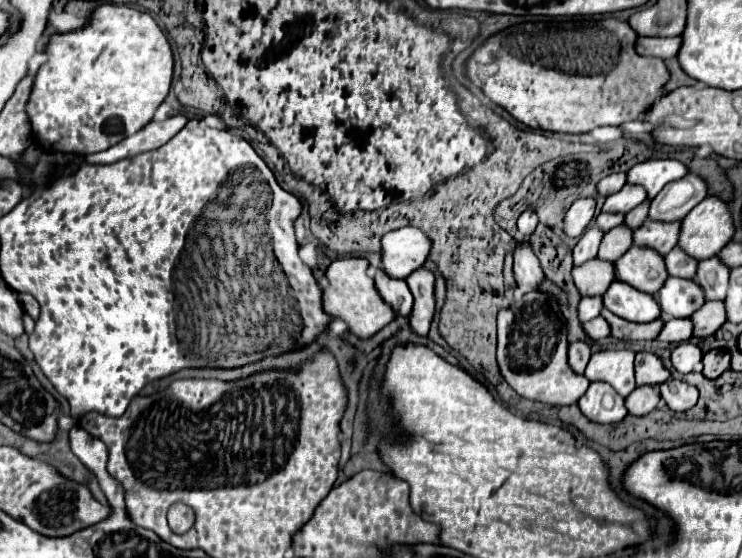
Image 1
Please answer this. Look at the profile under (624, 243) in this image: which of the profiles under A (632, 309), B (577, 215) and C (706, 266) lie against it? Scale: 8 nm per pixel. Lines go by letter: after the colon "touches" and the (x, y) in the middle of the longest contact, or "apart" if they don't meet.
A: apart
B: apart
C: apart

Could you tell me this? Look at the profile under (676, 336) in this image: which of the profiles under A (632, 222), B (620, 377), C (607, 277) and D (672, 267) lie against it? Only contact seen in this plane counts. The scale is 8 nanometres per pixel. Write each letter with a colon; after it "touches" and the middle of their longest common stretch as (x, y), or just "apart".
A: apart
B: apart
C: apart
D: apart

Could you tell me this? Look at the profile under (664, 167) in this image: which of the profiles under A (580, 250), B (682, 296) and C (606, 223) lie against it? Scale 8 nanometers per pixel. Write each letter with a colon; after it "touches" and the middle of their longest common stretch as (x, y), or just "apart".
A: apart
B: apart
C: apart

